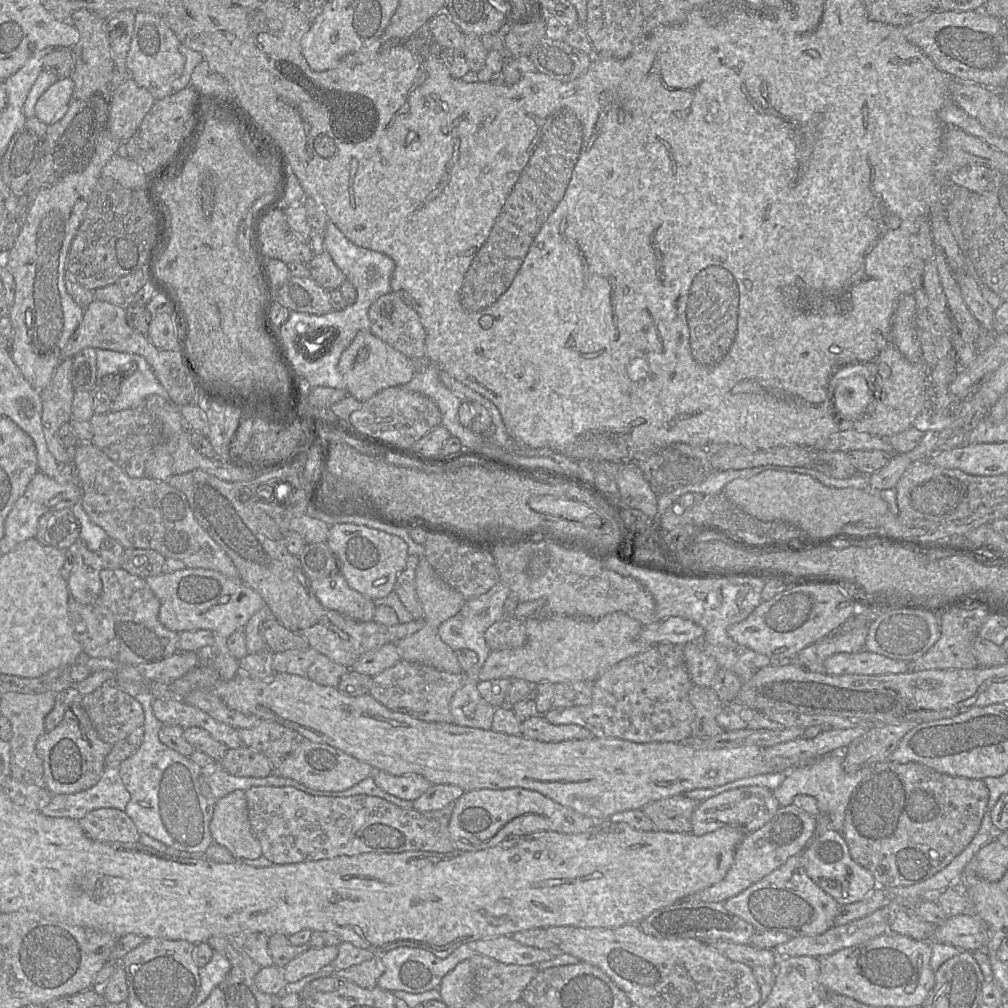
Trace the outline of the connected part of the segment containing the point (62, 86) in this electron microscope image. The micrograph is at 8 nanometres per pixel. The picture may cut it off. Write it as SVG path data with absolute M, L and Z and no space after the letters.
M71 77L58 79L38 99L36 117L47 125L57 121L66 113L73 91Z

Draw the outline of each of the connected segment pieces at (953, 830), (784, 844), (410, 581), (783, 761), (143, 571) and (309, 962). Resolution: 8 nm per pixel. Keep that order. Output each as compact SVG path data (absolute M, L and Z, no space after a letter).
M877 763L851 794L843 837L852 859L869 870L881 887L922 882L946 867L972 841L987 810L989 790L983 779L951 776L920 763Z
M794 804L780 806L774 816L761 828L745 834L738 845L734 860L722 881L700 890L680 901L724 902L781 867L790 857L801 853L814 837L817 817Z
M408 555L404 570L397 576L394 591L399 596L405 608L412 614L414 620L424 618L423 607L416 595L415 576L419 557Z
M239 671L237 676L229 681L219 679L213 687L213 693L216 694L231 710L235 710L245 715L256 716L260 720L273 721L284 727L295 730L309 741L328 744L362 762L371 765L375 771L384 771L396 776L418 774L423 776L432 785L456 785L462 788L465 792L476 789L506 789L513 787L535 790L540 792L542 795L554 800L555 802L569 807L574 811L589 816L595 820L609 820L613 814L629 810L642 809L644 806L653 801L661 800L674 795L684 794L693 789L717 787L737 779L759 774L788 772L795 767L795 761L788 758L773 757L771 759L766 759L766 757L763 755L763 749L765 748L760 748L756 745L742 745L734 748L721 749L697 749L686 746L680 742L636 743L619 738L598 737L573 739L561 742L541 742L538 740L526 738L521 734L509 735L501 732L495 732L493 730L483 730L480 728L460 726L455 723L425 722L423 720L413 718L405 713L392 711L375 700L369 694L362 696L346 696L339 692L337 688L320 685L309 679L307 676L299 676L288 673L275 673L269 680L262 681L253 679L250 676L242 673L242 671Z
M125 548L121 568L141 578L166 573L166 557L151 549Z
M338 946L310 947L285 966L284 978L287 982L299 981L305 976L318 972L324 966L330 965L337 955Z

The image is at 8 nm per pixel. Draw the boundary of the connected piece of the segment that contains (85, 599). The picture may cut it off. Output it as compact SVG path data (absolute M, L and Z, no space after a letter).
M79 538L67 551L75 559L74 568L67 580L69 593L77 602L84 605L91 604L102 591L100 571L103 564L99 551L90 551Z

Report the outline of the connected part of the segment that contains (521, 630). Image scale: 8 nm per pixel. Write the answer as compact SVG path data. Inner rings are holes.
M514 617L503 618L486 630L485 641L491 652L517 649L527 641L526 629L523 622Z

